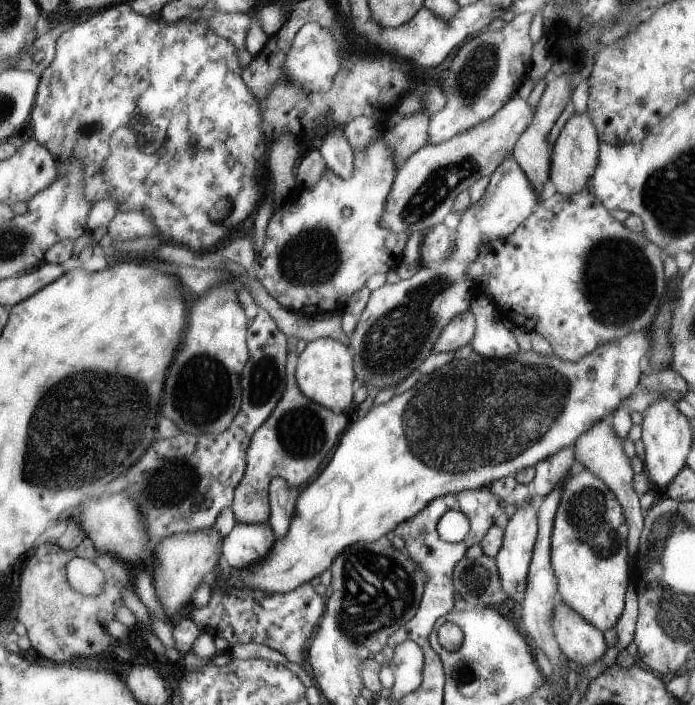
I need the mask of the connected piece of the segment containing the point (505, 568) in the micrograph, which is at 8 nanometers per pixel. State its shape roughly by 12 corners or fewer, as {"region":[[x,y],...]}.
{"region":[[540,499],[508,520],[496,554],[502,590],[522,604]]}

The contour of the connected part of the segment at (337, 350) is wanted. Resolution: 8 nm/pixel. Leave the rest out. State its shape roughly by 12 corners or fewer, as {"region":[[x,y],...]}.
{"region":[[332,338],[308,342],[296,384],[335,413],[354,402],[351,348]]}

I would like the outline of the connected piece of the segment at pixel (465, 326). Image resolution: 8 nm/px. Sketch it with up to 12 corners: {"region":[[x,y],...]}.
{"region":[[469,309],[440,330],[433,352],[455,352],[474,336]]}

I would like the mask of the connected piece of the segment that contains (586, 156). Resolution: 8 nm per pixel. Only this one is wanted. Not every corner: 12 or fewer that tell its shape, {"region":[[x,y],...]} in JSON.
{"region":[[574,112],[552,150],[557,193],[585,191],[598,166],[590,112]]}

